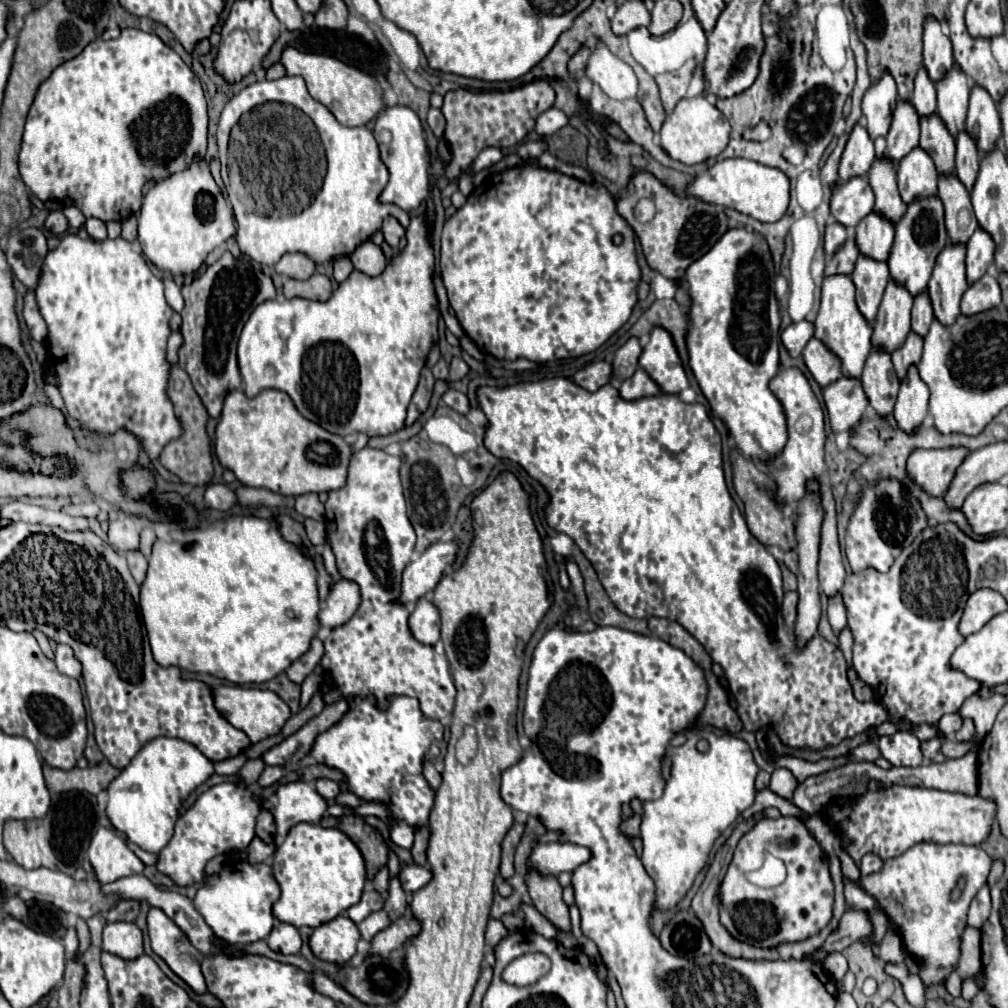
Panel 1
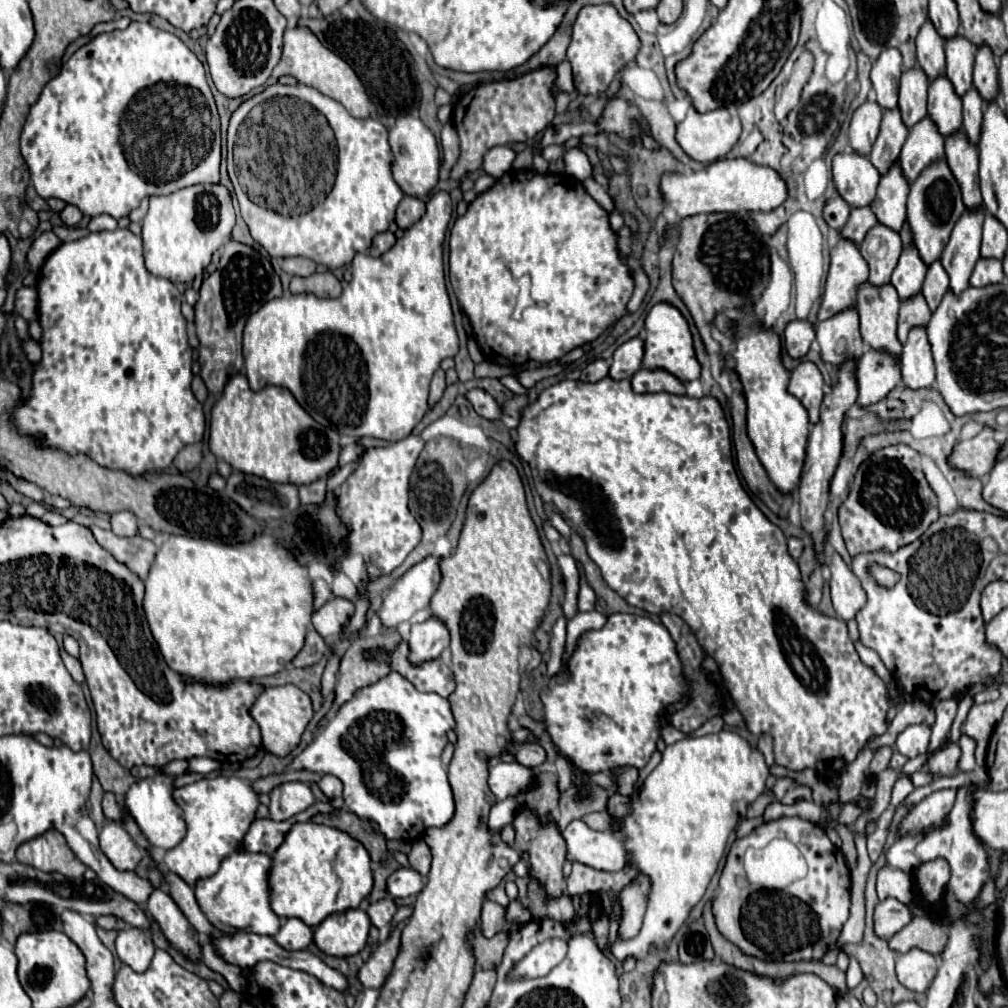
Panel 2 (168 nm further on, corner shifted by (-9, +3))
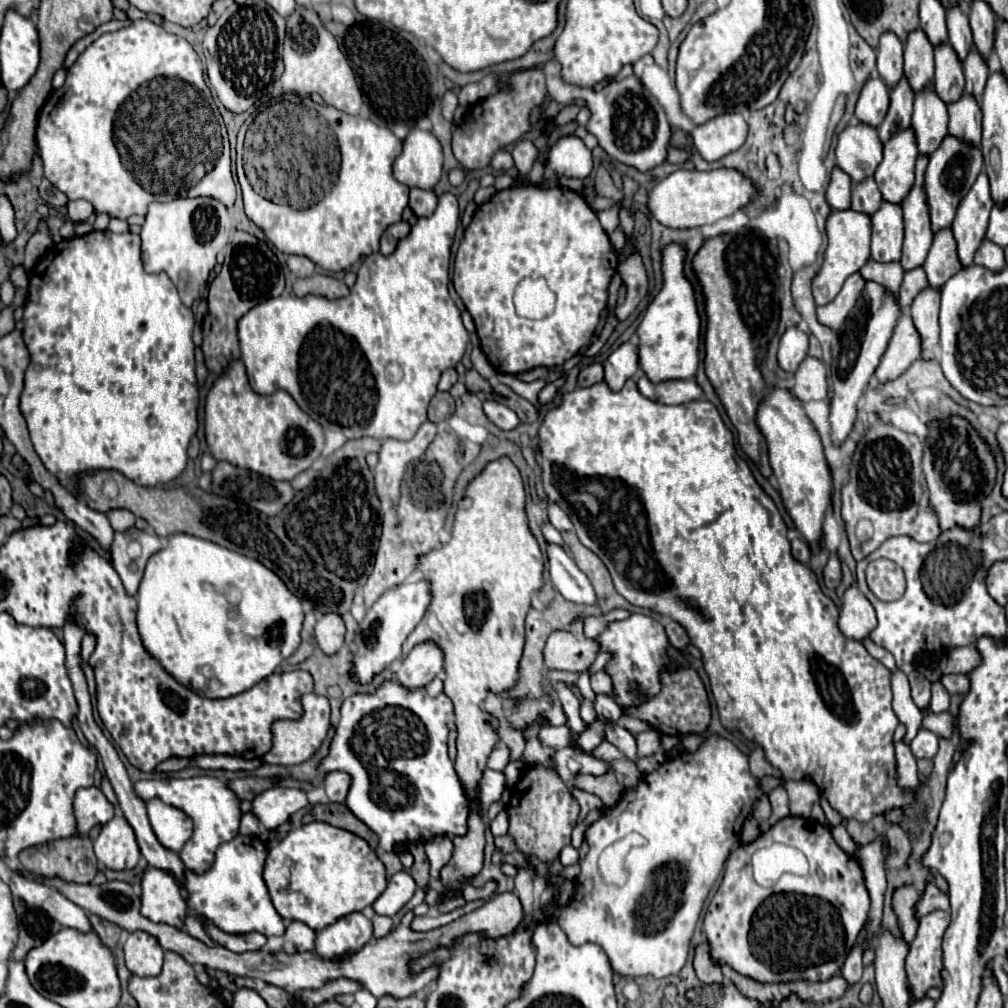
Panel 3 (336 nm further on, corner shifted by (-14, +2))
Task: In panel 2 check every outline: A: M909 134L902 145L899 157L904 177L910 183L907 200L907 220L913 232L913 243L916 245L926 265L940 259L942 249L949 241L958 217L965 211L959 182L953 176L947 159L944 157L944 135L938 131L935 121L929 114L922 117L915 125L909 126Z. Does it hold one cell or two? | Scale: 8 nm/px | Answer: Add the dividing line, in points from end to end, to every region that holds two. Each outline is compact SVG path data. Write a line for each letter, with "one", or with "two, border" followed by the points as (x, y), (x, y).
A: two, border (943, 156), (928, 164), (911, 184)

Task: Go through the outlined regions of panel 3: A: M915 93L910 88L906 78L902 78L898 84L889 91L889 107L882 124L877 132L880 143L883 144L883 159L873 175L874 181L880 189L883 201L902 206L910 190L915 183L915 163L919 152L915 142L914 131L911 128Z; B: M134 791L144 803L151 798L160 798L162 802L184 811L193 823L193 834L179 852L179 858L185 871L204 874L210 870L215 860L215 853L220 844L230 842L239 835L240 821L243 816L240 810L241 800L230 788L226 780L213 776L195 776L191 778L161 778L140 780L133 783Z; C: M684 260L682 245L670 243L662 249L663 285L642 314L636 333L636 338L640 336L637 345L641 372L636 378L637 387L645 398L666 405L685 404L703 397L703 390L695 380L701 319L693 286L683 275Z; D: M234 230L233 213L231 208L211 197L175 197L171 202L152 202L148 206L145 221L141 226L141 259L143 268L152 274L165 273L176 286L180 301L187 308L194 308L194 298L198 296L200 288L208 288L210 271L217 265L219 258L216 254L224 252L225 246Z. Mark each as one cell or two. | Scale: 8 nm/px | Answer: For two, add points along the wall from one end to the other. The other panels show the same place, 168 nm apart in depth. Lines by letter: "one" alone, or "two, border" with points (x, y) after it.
A: two, border (910, 127), (900, 130), (883, 145)
B: one
C: two, border (641, 374), (644, 374), (654, 382), (672, 378), (694, 378)
D: one

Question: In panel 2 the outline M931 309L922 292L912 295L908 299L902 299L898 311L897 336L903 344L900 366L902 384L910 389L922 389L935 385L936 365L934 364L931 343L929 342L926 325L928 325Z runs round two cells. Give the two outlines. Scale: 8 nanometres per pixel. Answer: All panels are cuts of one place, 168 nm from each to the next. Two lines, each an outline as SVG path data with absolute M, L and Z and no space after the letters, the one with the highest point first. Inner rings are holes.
M922 292L912 295L908 299L902 299L898 311L897 336L900 343L905 344L909 330L914 326L928 325L931 309Z
M914 326L909 330L900 357L902 384L910 389L922 389L935 385L936 365L926 326Z

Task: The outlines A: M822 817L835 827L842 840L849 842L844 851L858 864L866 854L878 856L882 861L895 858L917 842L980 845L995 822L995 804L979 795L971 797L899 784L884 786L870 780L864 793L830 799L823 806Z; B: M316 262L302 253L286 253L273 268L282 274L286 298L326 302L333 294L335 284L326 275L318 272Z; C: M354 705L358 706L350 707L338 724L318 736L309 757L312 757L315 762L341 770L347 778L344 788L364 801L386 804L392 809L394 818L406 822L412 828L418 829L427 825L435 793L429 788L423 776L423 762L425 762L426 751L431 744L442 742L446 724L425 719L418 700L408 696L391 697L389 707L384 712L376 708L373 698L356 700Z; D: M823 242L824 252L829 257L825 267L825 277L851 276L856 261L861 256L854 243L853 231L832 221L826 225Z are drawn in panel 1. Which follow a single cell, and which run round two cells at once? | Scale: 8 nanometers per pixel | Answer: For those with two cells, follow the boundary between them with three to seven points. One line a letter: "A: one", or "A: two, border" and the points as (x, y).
A: one
B: two, border (317, 272), (306, 279), (283, 278)
C: one
D: two, border (849, 230), (848, 237), (843, 245), (829, 257)

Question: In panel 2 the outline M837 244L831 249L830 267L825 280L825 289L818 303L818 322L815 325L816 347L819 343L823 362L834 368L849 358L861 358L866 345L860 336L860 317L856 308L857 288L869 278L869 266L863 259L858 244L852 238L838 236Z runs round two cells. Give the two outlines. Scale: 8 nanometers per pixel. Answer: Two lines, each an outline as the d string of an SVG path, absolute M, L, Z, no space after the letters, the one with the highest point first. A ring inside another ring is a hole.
M843 235L838 237L837 244L831 249L825 289L818 303L818 320L821 321L850 306L856 306L858 285L869 278L869 266L858 244L852 238Z
M850 306L839 313L834 313L832 317L828 317L824 321L818 320L815 325L815 334L816 347L818 343L821 347L821 354L818 354L818 357L834 368L849 358L861 358L866 347L860 336L860 317L856 306Z

